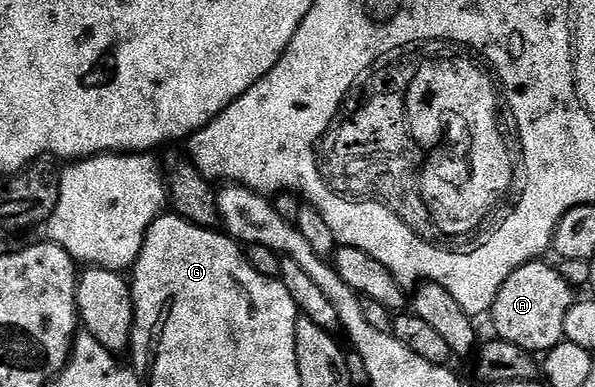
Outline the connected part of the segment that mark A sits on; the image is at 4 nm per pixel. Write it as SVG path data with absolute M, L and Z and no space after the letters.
M537 259L520 265L502 283L502 287L496 292L496 298L490 310L492 325L496 328L495 336L506 343L514 343L514 347L522 347L527 353L543 355L549 353L553 347L565 340L563 324L566 313L570 311L574 302L574 286L562 277L555 264L547 265L547 260Z

